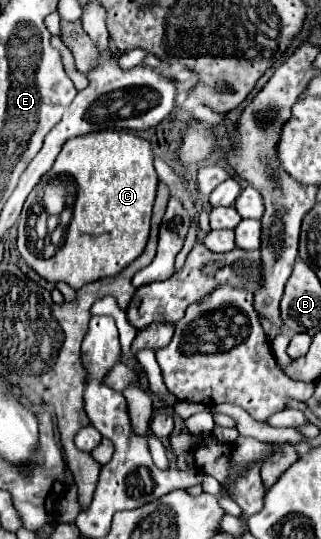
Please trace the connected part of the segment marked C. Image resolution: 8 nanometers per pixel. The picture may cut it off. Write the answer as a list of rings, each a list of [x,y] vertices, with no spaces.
[[[100,131],[98,135],[86,135],[78,139],[68,139],[54,161],[54,167],[43,177],[47,182],[50,178],[66,175],[76,183],[76,201],[72,207],[72,223],[68,225],[66,241],[56,251],[52,259],[38,259],[28,249],[28,207],[36,204],[37,190],[33,190],[27,197],[17,224],[17,249],[28,267],[32,267],[42,279],[48,283],[68,283],[72,289],[80,289],[86,283],[98,281],[102,277],[114,277],[122,271],[122,267],[130,265],[134,259],[138,259],[148,243],[148,231],[150,231],[150,217],[152,217],[152,205],[156,197],[156,185],[158,175],[152,165],[152,149],[150,143],[132,135],[132,133],[118,133],[118,131]]]

